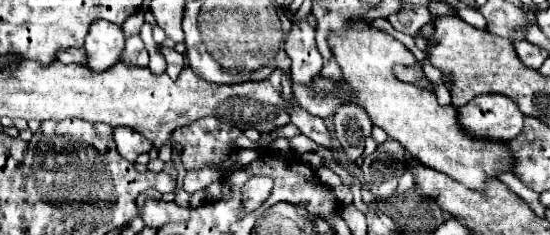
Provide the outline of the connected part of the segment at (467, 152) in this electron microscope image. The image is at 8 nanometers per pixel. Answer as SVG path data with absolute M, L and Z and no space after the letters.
M360 19L360 23L352 23L348 31L350 33L344 35L328 35L328 45L342 69L342 77L354 89L360 107L370 115L374 125L388 133L390 139L408 149L422 165L446 173L470 189L482 189L484 179L512 171L512 157L506 143L478 141L468 137L460 129L458 113L452 105L440 107L436 93L402 83L394 77L392 67L396 63L416 63L416 57L400 41L384 31L374 29L372 23L364 19Z

